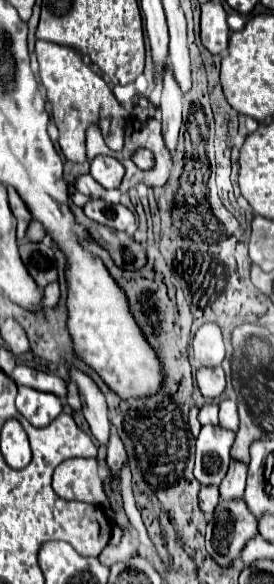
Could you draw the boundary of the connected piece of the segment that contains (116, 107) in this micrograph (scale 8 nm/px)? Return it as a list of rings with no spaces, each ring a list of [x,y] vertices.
[[[38,40],[36,42],[36,56],[40,64],[40,78],[46,86],[48,102],[52,104],[52,118],[60,130],[58,144],[64,152],[64,156],[70,162],[86,162],[86,146],[84,146],[84,134],[88,124],[98,122],[100,128],[106,132],[106,144],[110,148],[122,148],[124,142],[124,126],[130,114],[122,108],[122,104],[116,100],[108,84],[90,70],[82,62],[82,56],[68,46],[60,46],[54,42]]]

